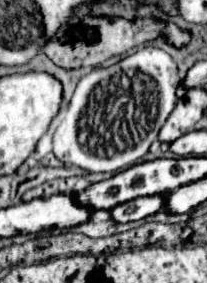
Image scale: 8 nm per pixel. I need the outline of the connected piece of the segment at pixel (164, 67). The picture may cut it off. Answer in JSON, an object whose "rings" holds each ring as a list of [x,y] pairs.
{"rings":[[[146,46],[110,68],[92,70],[78,82],[62,114],[54,134],[56,158],[86,172],[118,172],[134,166],[174,110],[178,82],[176,62],[156,46]]]}

